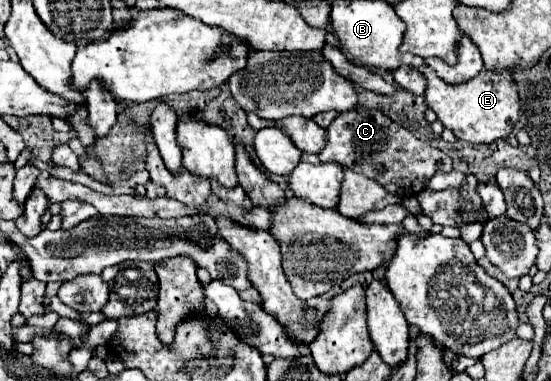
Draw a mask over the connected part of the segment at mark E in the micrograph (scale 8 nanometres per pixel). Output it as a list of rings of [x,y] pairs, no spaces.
[[[428,64],[422,66],[422,74],[426,76],[426,82],[428,82],[424,92],[424,100],[428,108],[436,112],[438,120],[446,128],[450,128],[458,140],[488,144],[488,142],[506,138],[512,132],[518,120],[520,104],[518,104],[516,84],[508,70],[500,70],[500,72],[482,70],[478,76],[462,84],[444,82],[442,78],[436,76],[436,72]]]

